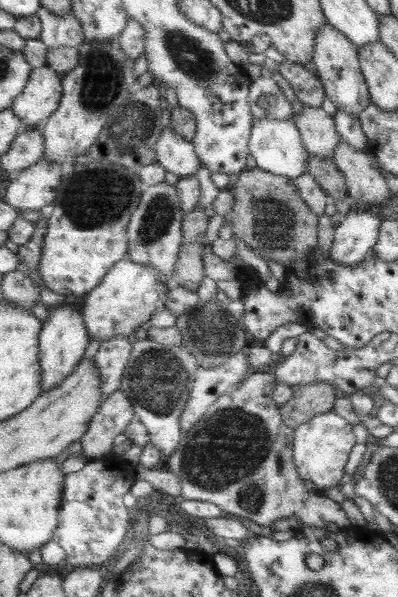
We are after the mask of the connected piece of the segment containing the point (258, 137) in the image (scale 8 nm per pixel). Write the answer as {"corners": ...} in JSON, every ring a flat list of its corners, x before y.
{"corners":[[256,118,253,130,251,130,250,152,255,159,255,166,266,172,293,180,308,173,311,154,306,150,299,127,294,124,293,120]]}

